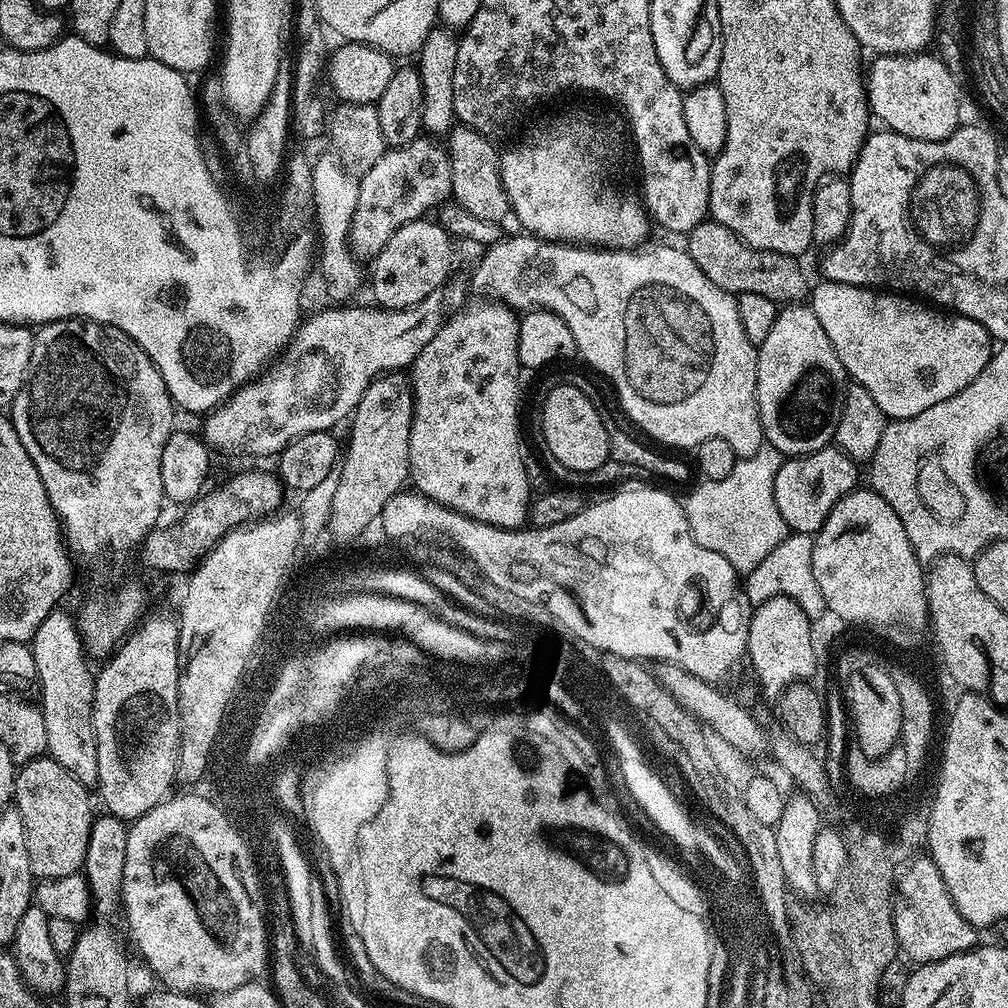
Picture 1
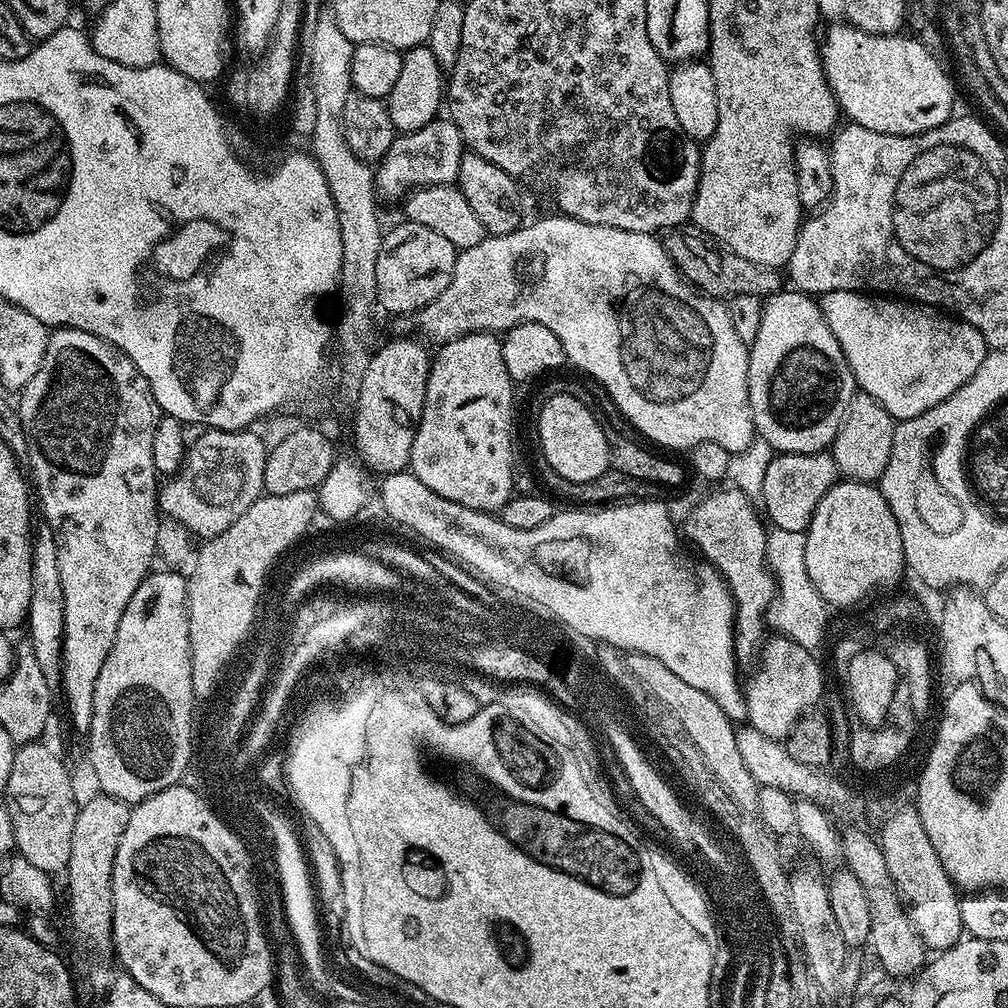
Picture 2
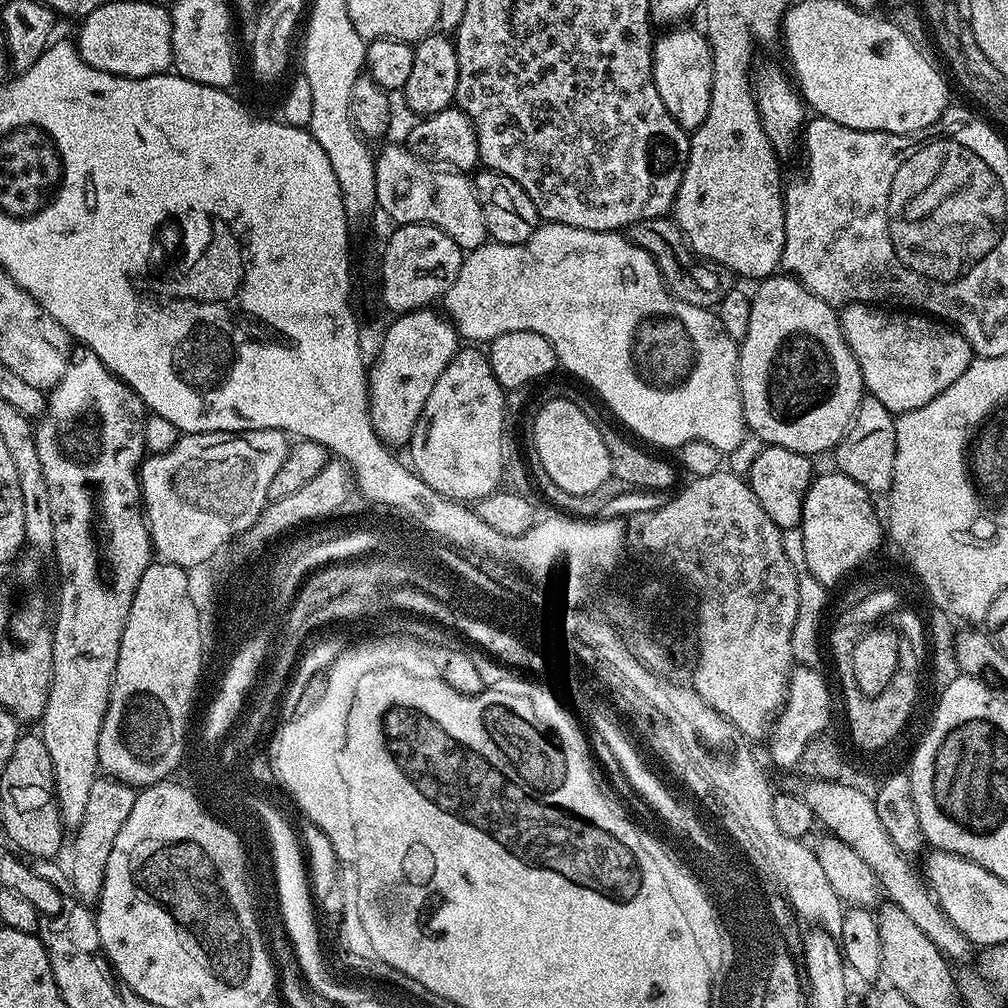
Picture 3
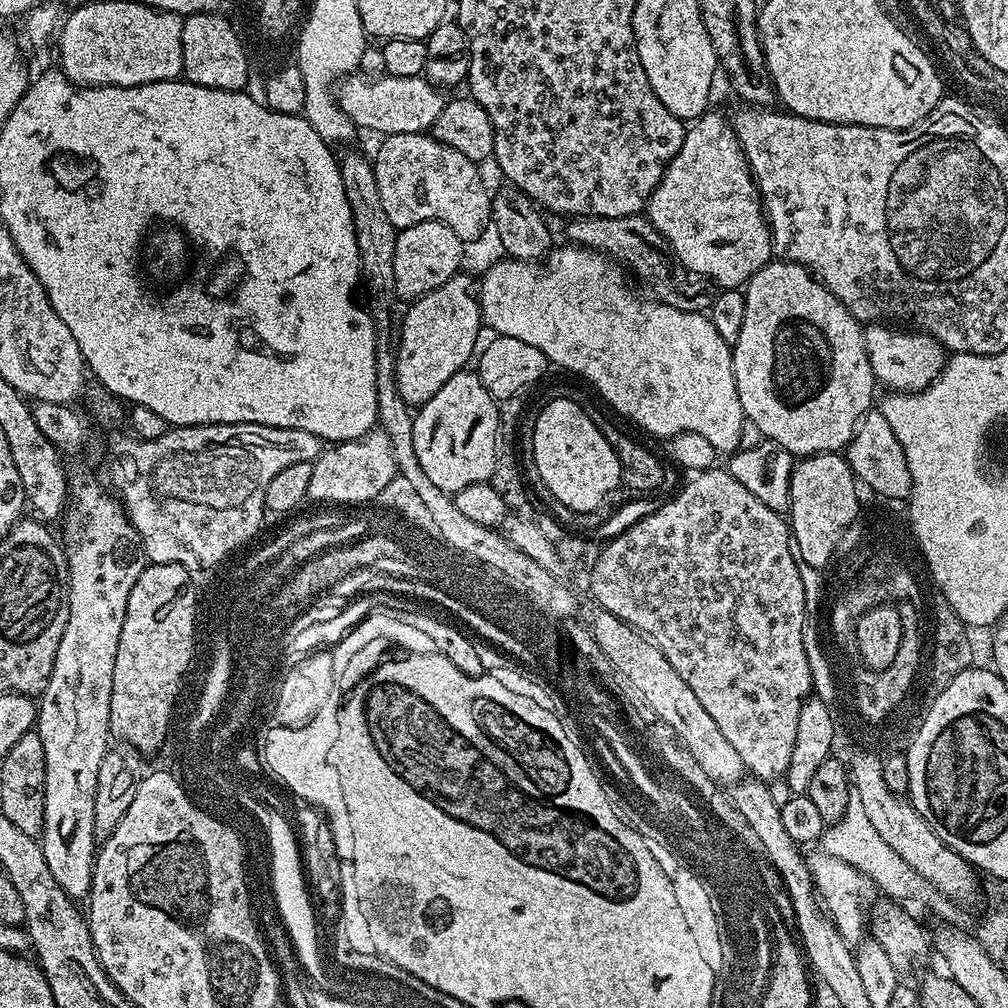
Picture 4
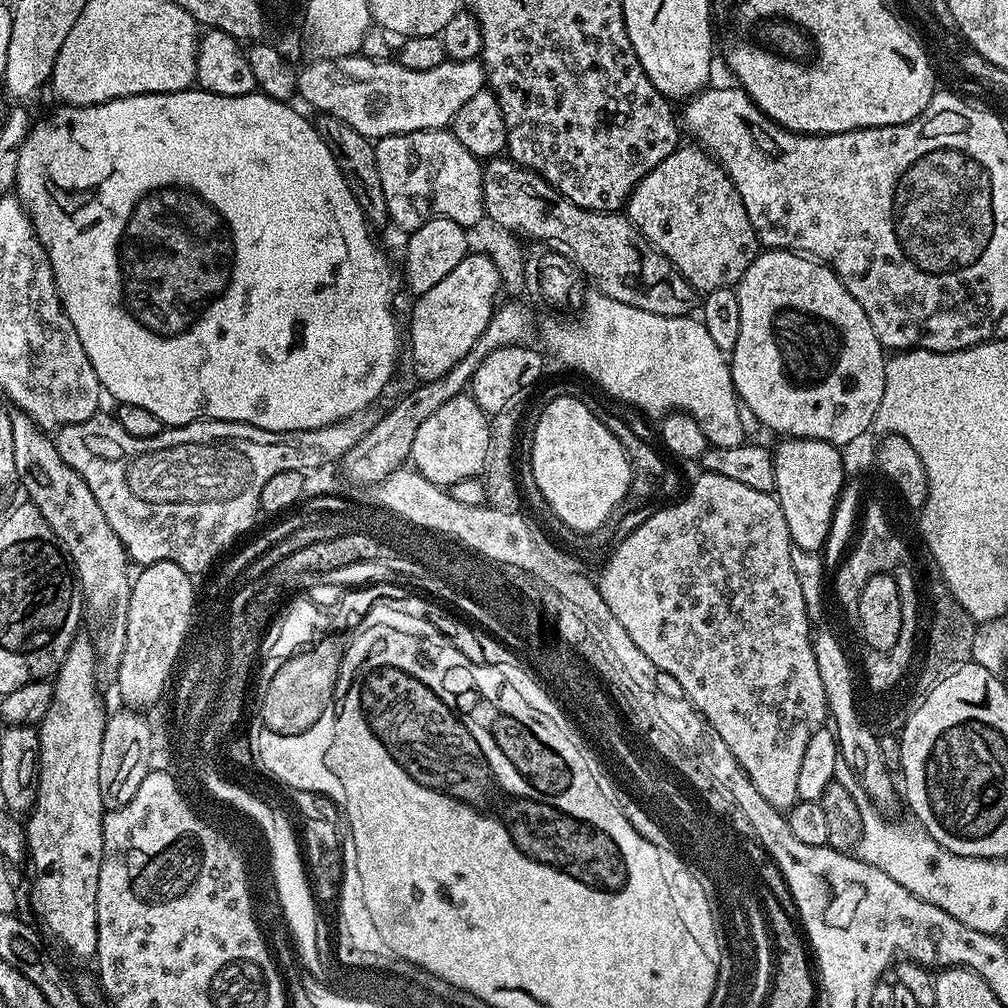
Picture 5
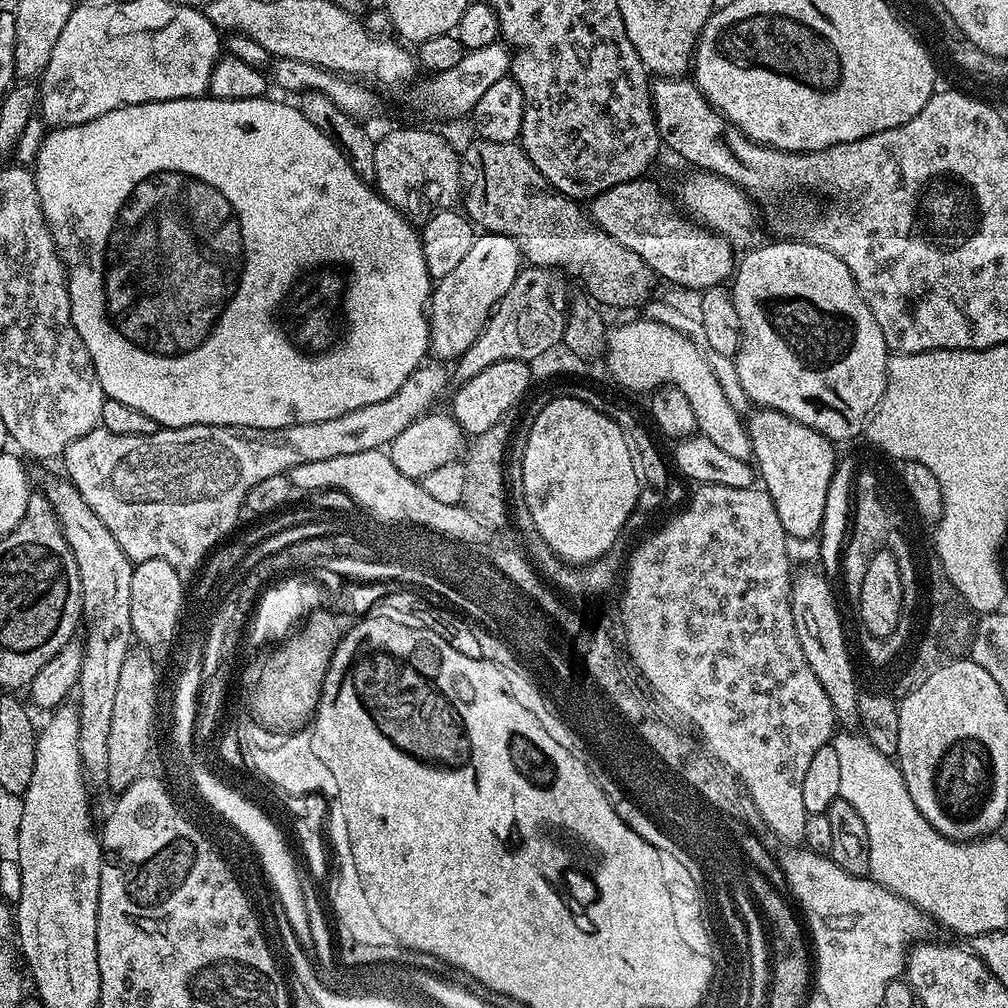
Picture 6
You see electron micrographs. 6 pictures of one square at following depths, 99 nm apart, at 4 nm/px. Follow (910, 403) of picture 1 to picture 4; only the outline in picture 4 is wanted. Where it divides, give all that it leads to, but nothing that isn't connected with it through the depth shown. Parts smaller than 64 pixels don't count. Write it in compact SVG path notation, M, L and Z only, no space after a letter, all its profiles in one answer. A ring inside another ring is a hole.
M872 322L864 328L866 352L877 381L885 389L897 392L920 392L938 378L946 363L946 349L933 336L919 330L905 330L884 322Z

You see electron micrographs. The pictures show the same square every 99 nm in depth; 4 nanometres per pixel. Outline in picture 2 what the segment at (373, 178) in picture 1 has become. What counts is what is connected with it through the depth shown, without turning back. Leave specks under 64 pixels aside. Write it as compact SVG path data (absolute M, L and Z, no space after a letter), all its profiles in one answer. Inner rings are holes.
M437 118L422 126L422 130L397 135L374 168L377 197L400 202L415 189L455 185L465 151L462 134L450 118Z

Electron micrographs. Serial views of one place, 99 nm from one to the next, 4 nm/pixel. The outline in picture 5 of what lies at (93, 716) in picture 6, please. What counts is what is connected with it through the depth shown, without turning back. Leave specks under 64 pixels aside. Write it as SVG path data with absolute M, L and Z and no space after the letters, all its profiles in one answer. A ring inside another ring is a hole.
M19 410L11 413L10 426L14 438L16 480L24 487L28 495L25 497L38 506L38 510L42 510L42 518L46 518L50 530L54 530L70 561L79 595L80 592L84 595L86 628L89 628L87 631L96 651L99 679L115 681L118 666L122 662L122 650L126 648L126 614L134 579L128 552L118 534L110 530L110 522L106 522L102 506L98 506L94 494L90 494L90 486L82 482L73 468L62 462L62 454L58 454L55 439Z

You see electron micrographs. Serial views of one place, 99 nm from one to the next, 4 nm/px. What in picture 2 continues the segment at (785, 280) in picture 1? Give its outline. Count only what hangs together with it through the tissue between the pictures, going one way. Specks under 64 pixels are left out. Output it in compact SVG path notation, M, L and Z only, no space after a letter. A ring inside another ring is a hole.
M669 231L663 237L662 243L668 252L668 257L679 268L681 277L704 295L713 298L727 298L734 294L750 294L767 298L772 293L781 291L781 273L777 269L746 262L746 258L738 258L727 250L719 252L707 239L701 238L695 231L692 231L693 233L684 231Z

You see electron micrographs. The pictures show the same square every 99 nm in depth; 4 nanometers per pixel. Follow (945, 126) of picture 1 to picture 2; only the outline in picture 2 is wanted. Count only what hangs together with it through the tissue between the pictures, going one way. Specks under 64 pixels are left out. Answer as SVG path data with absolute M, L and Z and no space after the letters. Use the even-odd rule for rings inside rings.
M832 22L828 33L822 36L822 59L824 76L836 96L841 113L851 123L866 126L866 130L874 130L882 134L895 136L918 136L942 126L953 119L952 99L958 96L957 89L951 88L948 79L936 66L937 57L926 45L925 41L911 40L905 34L879 36L852 27L848 22Z

